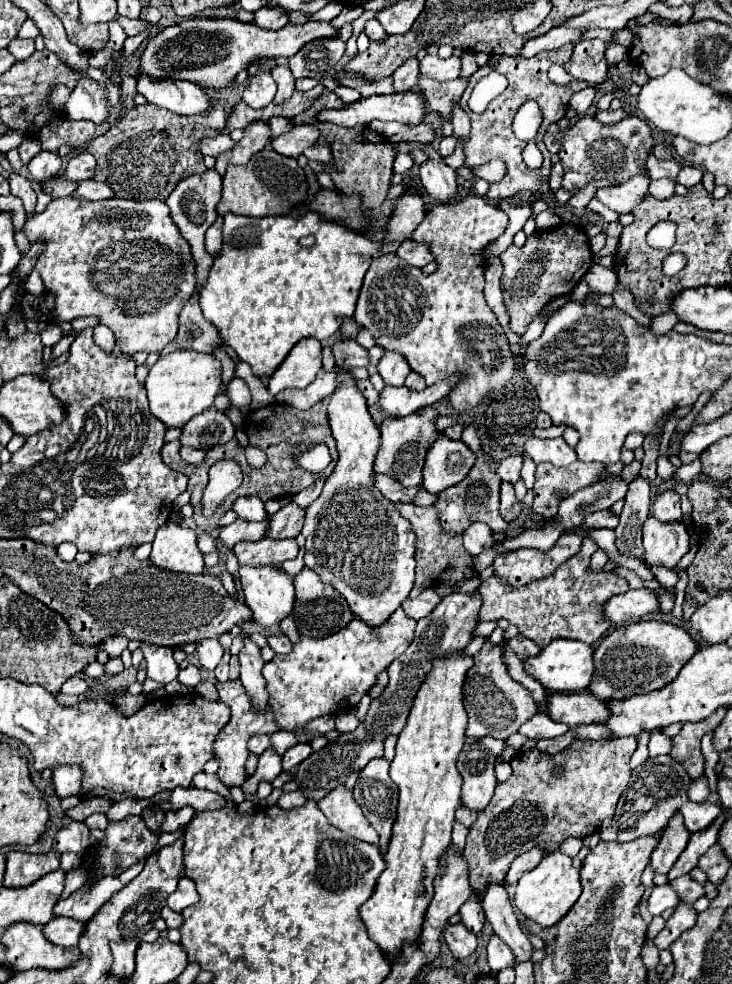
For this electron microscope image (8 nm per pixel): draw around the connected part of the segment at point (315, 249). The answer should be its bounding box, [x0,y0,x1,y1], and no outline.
[199,214,401,376]

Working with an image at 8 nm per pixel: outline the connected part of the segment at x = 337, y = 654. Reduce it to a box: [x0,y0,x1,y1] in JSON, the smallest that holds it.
[263,608,417,730]

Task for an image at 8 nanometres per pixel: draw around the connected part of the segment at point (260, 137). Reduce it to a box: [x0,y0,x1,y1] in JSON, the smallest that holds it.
[215,120,271,174]

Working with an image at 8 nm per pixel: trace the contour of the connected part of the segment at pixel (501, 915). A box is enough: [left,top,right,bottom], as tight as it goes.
[481,886,533,964]

